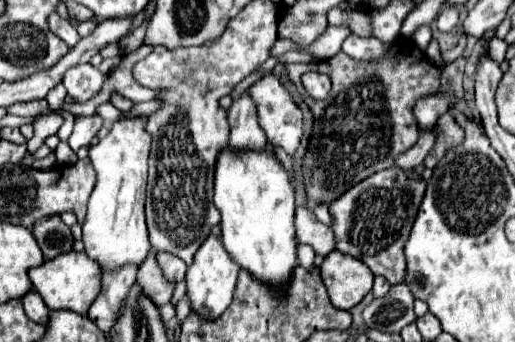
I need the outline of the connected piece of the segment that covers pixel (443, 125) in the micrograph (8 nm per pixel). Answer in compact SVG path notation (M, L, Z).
M442 114L442 118L438 118L438 122L434 124L434 132L436 132L436 144L424 160L426 168L434 168L434 162L438 162L438 158L442 158L442 154L446 154L450 146L456 146L458 142L462 142L462 128L456 126L450 114Z

